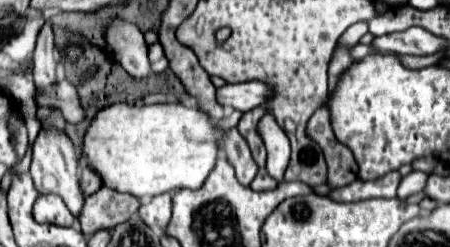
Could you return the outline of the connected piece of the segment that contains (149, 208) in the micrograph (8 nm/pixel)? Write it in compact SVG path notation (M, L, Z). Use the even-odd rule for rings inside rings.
M159 194L149 204L143 204L139 216L147 226L165 230L171 218L171 194Z

